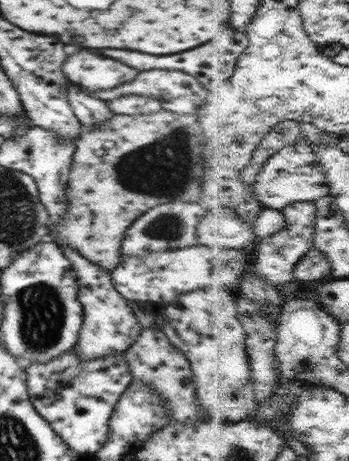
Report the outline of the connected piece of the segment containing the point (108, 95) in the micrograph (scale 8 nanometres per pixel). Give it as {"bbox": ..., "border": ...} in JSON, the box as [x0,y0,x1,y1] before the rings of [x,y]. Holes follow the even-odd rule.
{"bbox":[90,69,207,115],"border":[[[152,69],[152,71],[142,71],[132,83],[120,85],[112,91],[100,91],[100,93],[90,93],[92,97],[98,97],[102,101],[118,99],[122,95],[148,95],[164,101],[161,105],[167,111],[178,113],[178,115],[188,115],[192,111],[205,104],[207,87],[202,87],[192,75],[186,75],[182,71],[164,71],[164,69]],[[190,79],[190,87],[188,87]],[[192,99],[194,103],[188,103]]]}

